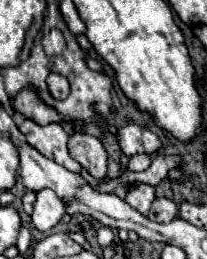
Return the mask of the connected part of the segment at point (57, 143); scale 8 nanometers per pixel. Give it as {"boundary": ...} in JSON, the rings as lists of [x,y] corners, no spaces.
{"boundary":[[[26,118],[20,124],[20,132],[24,132],[24,136],[28,138],[28,142],[44,156],[48,156],[50,160],[56,160],[58,164],[62,164],[64,168],[72,170],[72,172],[80,172],[80,164],[68,154],[68,134],[62,128],[62,124],[46,124],[40,126],[34,120]]]}

